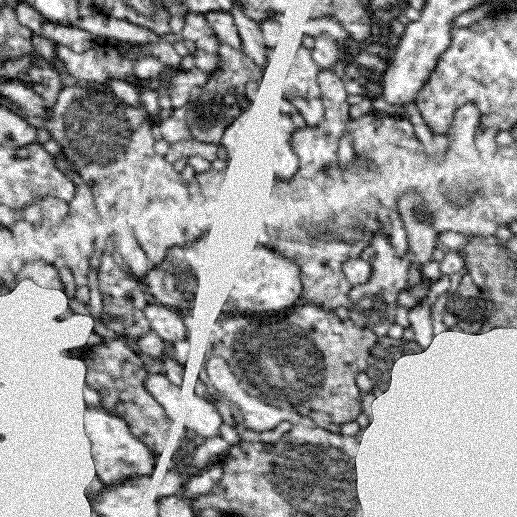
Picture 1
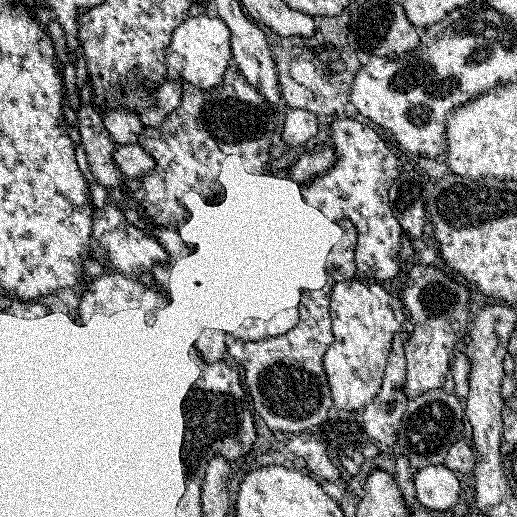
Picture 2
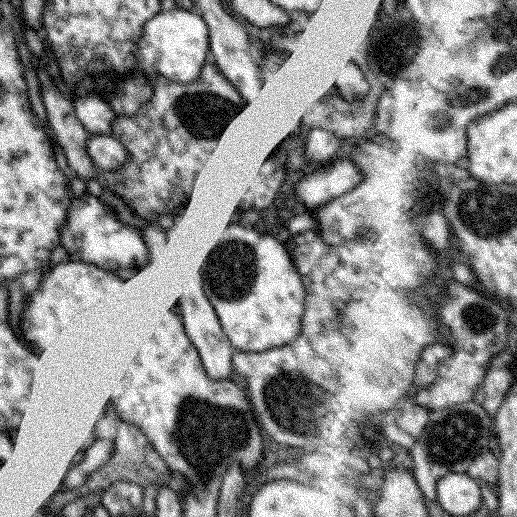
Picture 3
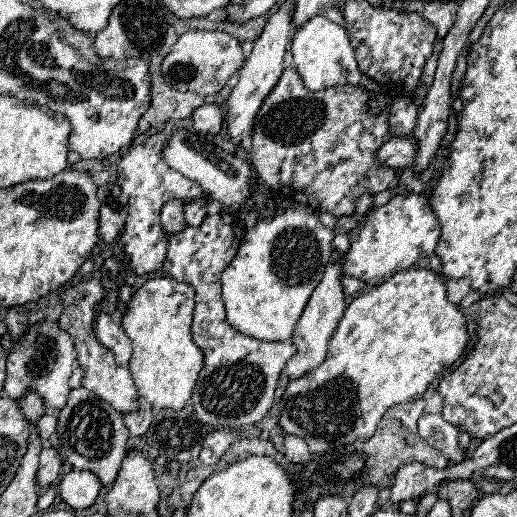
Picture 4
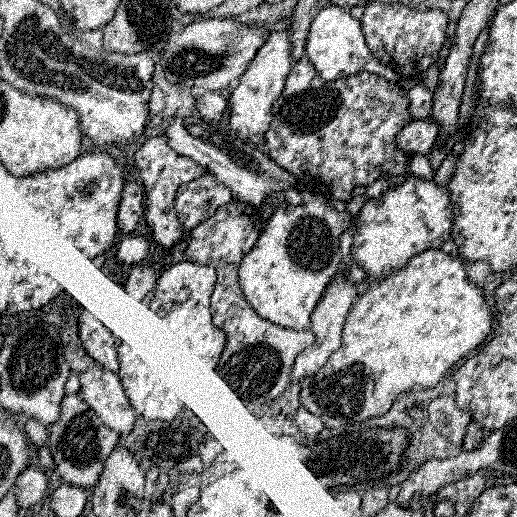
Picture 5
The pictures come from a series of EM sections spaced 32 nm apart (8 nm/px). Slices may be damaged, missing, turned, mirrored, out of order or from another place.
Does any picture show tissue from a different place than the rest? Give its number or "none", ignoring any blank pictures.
1

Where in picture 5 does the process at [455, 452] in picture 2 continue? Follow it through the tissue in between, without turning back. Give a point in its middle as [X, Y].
[29, 490]

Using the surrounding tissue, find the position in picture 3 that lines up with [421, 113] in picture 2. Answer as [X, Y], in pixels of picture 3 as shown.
[440, 119]

